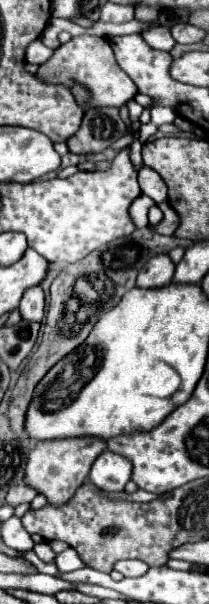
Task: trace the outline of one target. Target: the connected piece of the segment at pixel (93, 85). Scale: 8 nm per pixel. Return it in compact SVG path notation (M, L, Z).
M74 36L40 64L36 76L48 84L62 84L66 88L72 88L74 84L84 86L90 92L88 106L122 106L138 92L130 76L116 64L110 42L100 36Z

